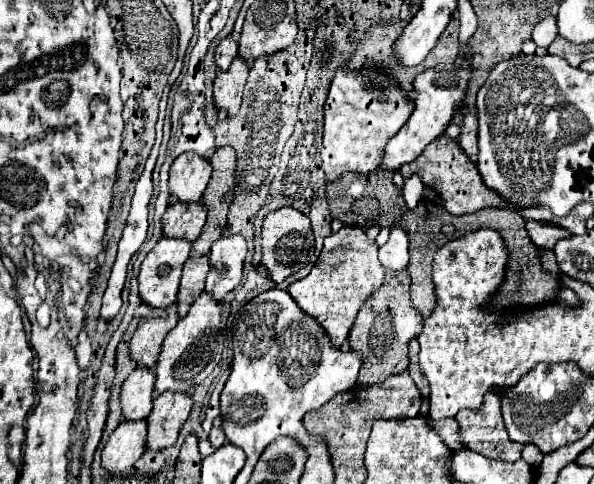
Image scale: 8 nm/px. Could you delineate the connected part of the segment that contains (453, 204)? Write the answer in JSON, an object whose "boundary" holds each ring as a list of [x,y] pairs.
{"boundary":[[[438,137],[436,141],[432,141],[426,147],[426,151],[414,163],[402,165],[400,173],[404,179],[412,173],[418,173],[424,179],[424,185],[434,189],[444,199],[444,209],[452,215],[474,213],[482,207],[502,207],[502,209],[512,211],[512,207],[504,207],[504,203],[500,203],[500,199],[496,199],[496,195],[492,195],[488,189],[484,189],[484,185],[480,183],[480,173],[476,171],[476,165],[464,155],[464,151],[458,147],[458,143],[454,139]]]}

